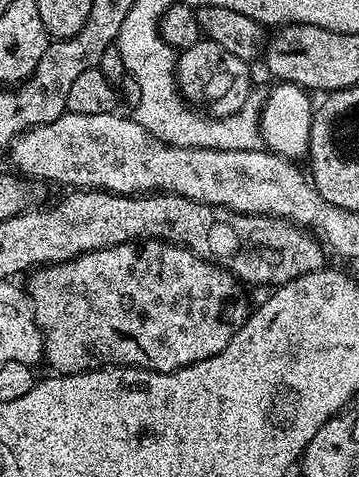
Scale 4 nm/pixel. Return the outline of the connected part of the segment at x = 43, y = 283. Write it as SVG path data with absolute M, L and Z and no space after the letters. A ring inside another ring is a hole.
M159 239L88 251L66 263L38 267L29 277L27 294L43 337L43 359L59 375L96 371L102 365L178 371L227 349L231 337L245 324L251 310L236 275L199 258L194 251Z

